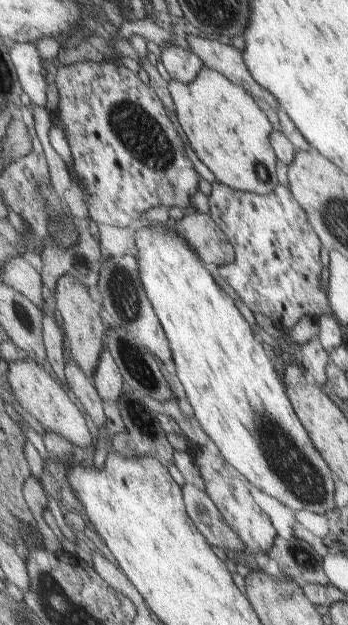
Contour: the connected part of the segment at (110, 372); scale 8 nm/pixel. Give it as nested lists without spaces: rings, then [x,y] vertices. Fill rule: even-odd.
[[[105,347],[101,355],[99,366],[94,375],[94,382],[102,399],[114,401],[118,405],[122,395],[124,377],[122,377],[122,372],[108,347]]]

